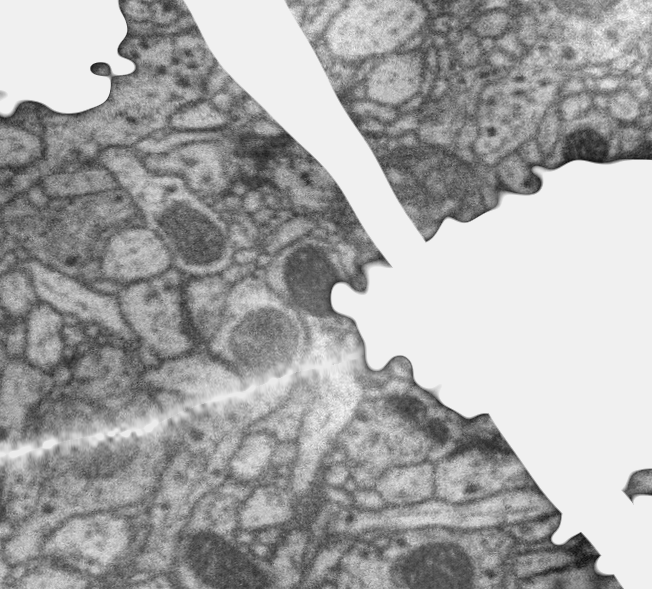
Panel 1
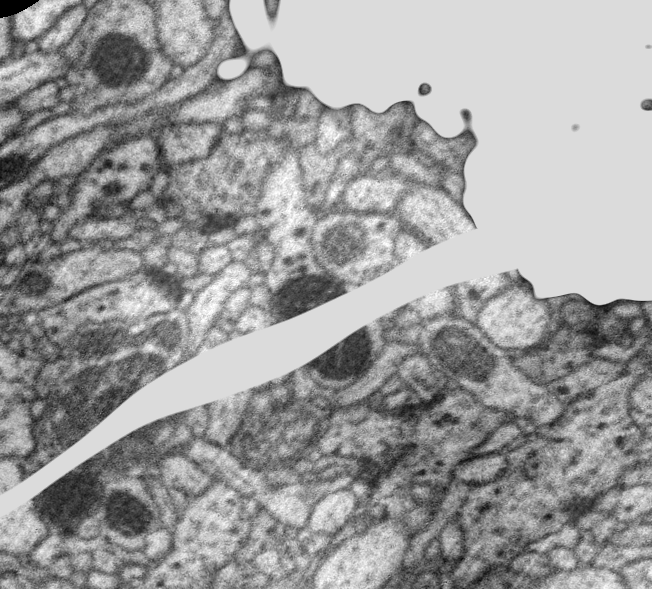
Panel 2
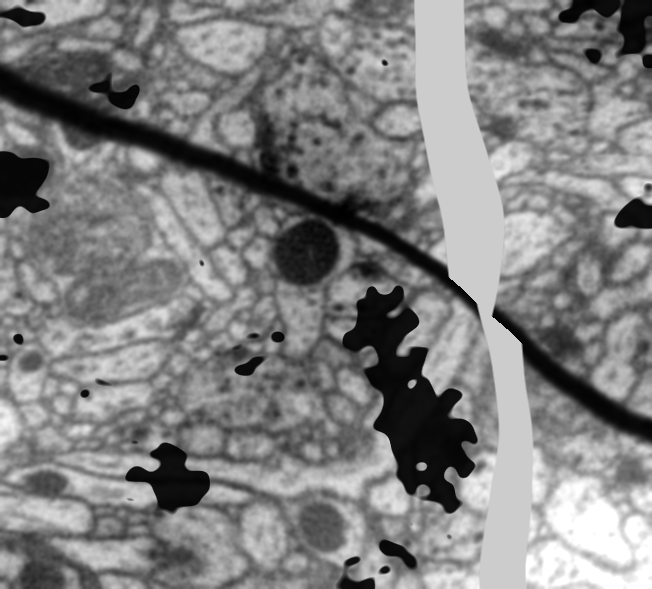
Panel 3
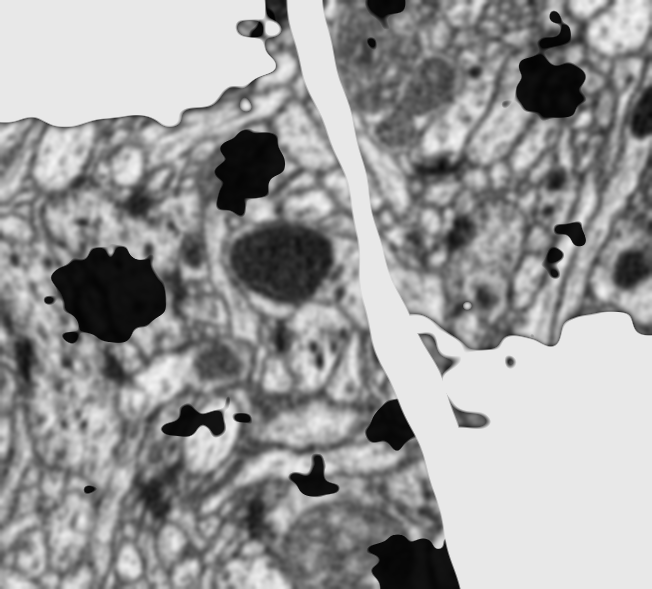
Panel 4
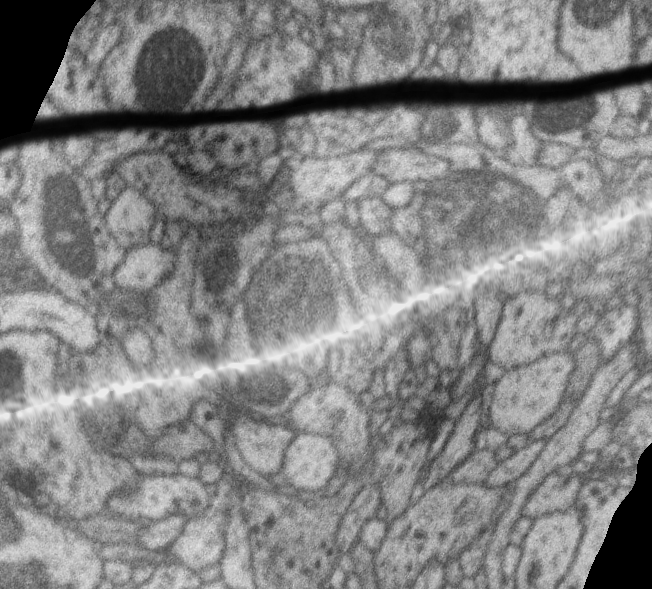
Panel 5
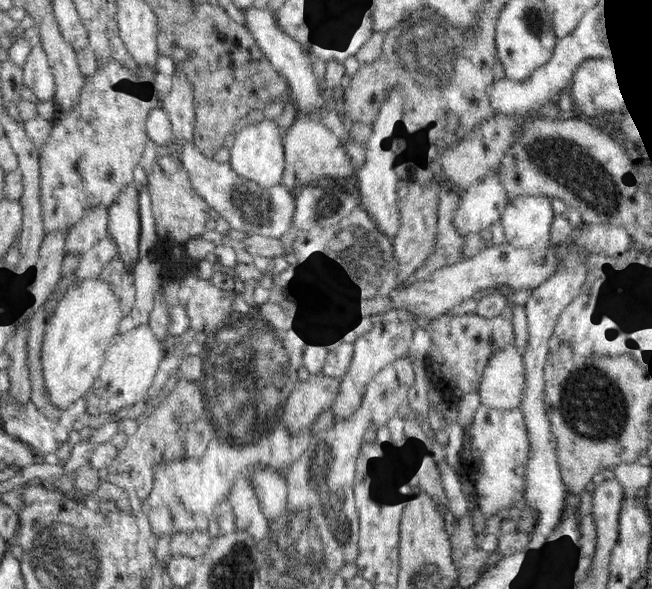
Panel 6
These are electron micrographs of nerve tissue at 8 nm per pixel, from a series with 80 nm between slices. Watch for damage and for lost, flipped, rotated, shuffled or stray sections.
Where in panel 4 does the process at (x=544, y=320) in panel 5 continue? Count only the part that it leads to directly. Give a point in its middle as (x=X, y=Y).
(x=127, y=160)

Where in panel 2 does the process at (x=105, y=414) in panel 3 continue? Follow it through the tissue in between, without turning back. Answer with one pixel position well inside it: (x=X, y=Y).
(x=120, y=227)

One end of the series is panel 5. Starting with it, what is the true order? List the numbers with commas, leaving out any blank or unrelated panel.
5, 6, 1, 2, 4, 3

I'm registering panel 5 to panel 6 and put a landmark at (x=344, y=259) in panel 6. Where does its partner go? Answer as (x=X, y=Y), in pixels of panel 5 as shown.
(x=305, y=308)

